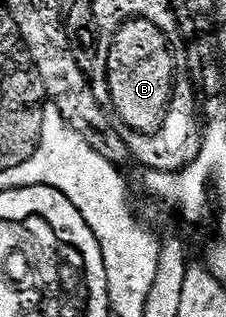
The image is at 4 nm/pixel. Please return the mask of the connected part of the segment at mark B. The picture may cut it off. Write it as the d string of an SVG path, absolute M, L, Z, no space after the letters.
M133 18L120 26L113 36L105 83L118 115L134 132L153 133L162 126L174 95L176 75L169 41L155 23Z

